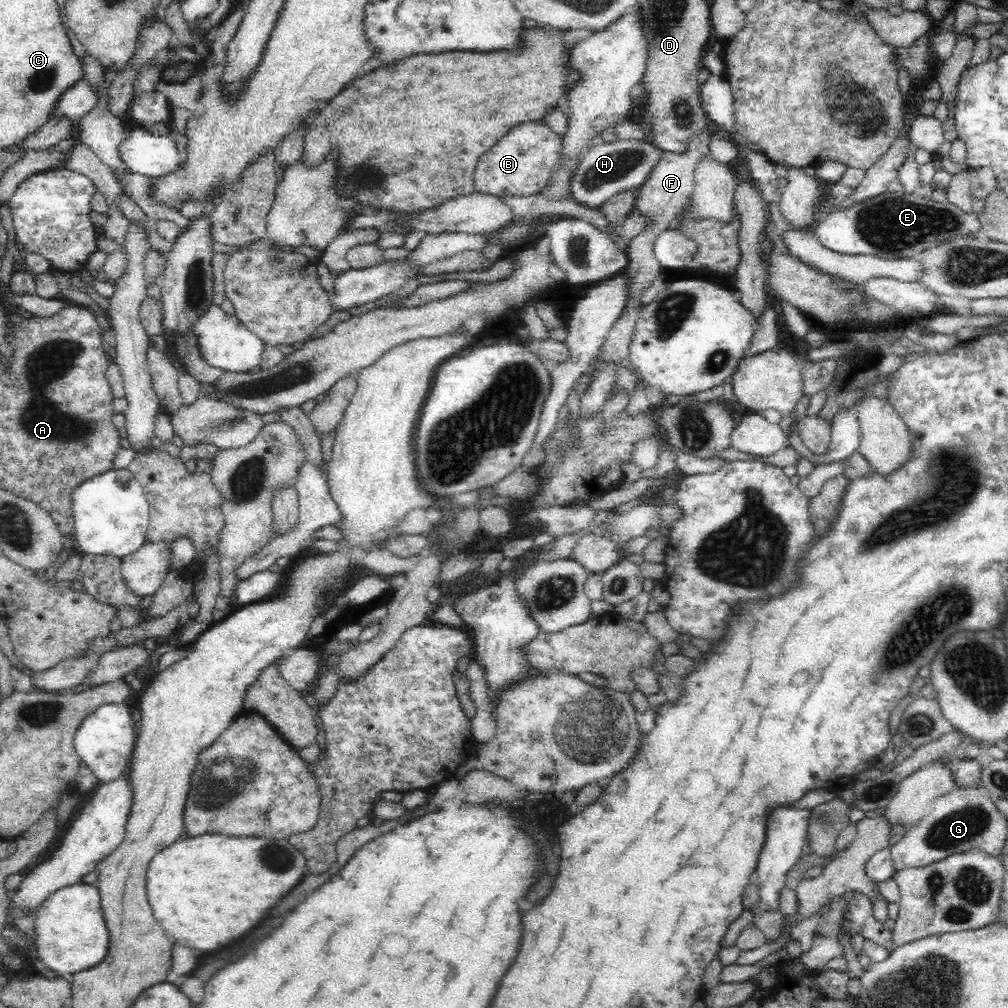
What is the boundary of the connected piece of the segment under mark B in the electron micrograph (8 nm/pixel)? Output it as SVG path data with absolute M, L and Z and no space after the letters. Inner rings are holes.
M534 121L511 128L477 160L476 174L473 174L475 192L494 196L530 196L542 190L561 161L561 137L545 124Z

